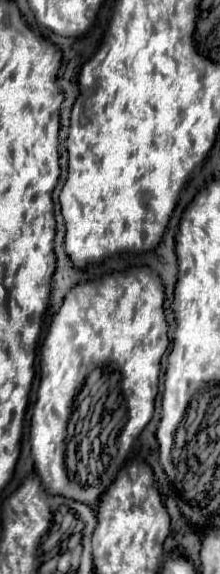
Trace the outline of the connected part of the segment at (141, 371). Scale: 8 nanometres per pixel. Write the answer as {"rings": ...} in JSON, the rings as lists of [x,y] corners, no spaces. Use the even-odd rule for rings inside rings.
{"rings":[[[147,266],[129,268],[101,280],[87,280],[67,292],[41,346],[41,384],[31,418],[31,454],[35,460],[35,472],[49,494],[61,494],[93,504],[105,492],[109,482],[113,482],[135,438],[153,416],[161,358],[169,346],[167,332],[165,288],[159,274]],[[97,374],[109,374],[109,406],[101,402],[107,396],[95,394],[103,382]]]}

